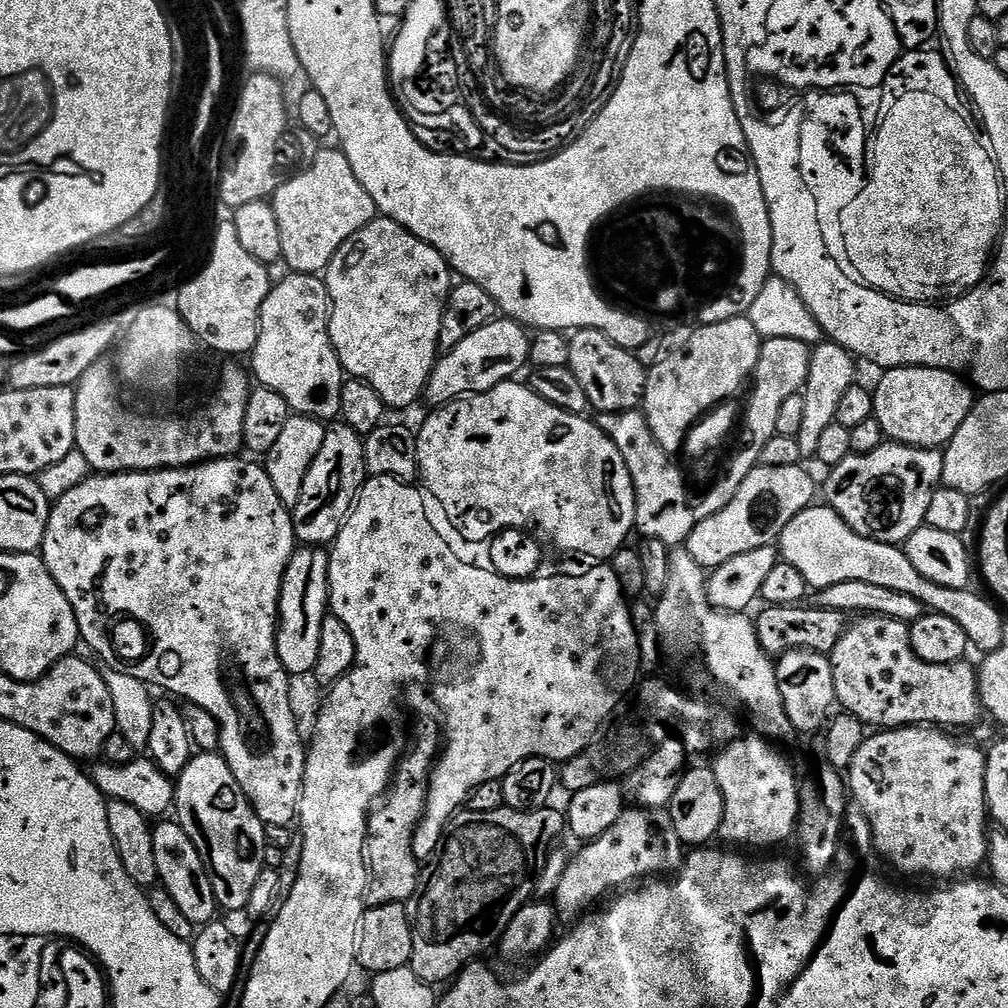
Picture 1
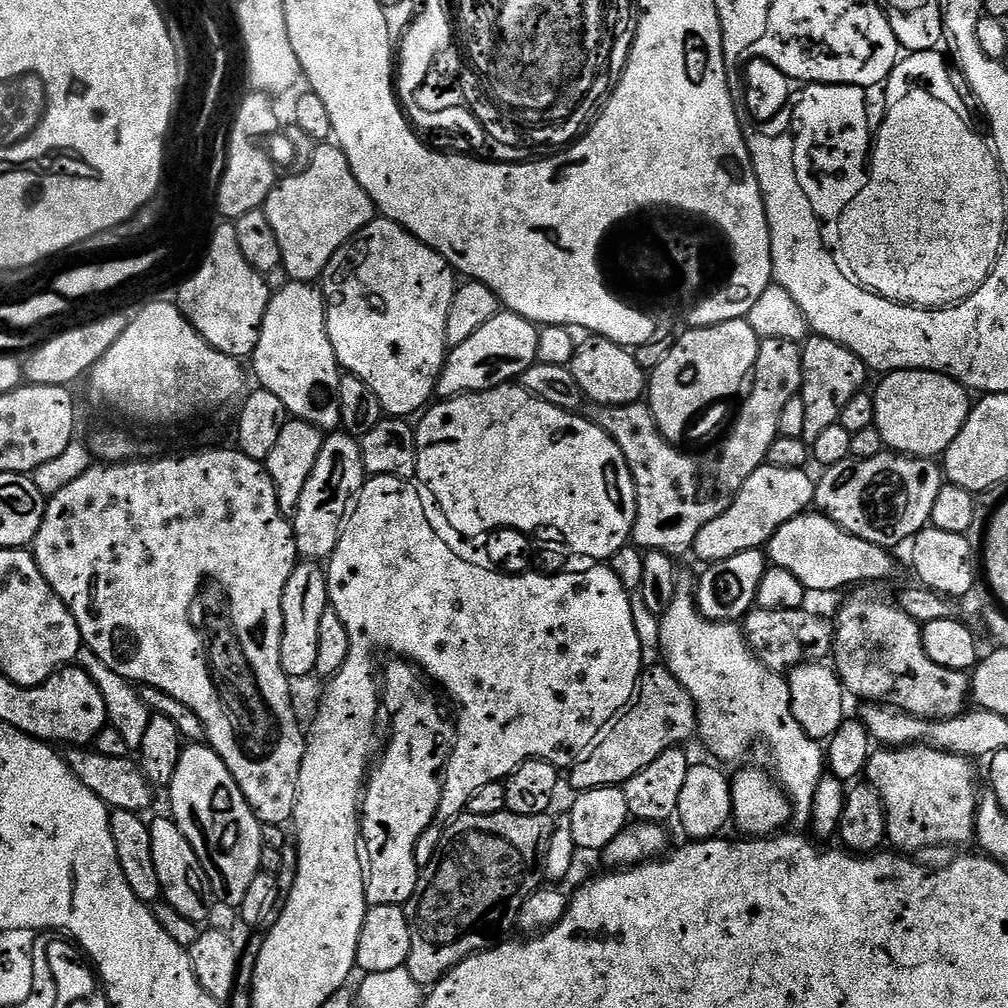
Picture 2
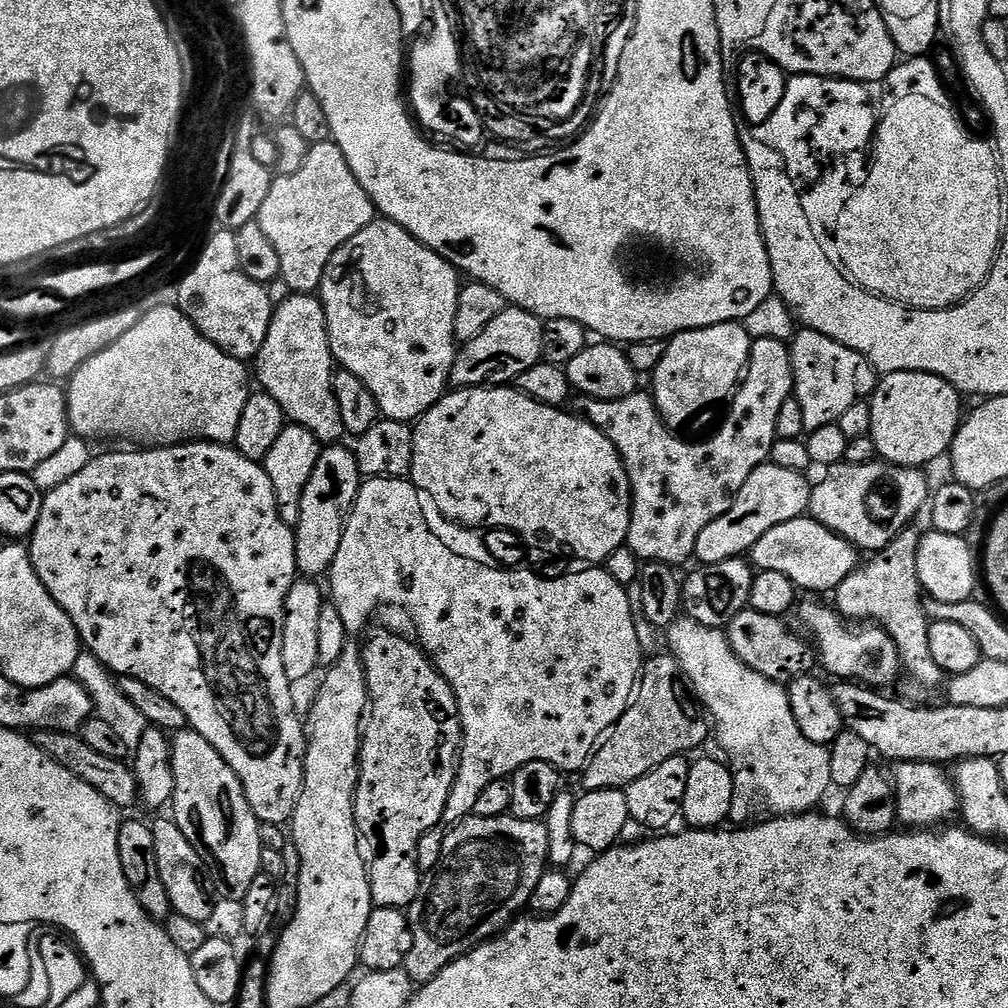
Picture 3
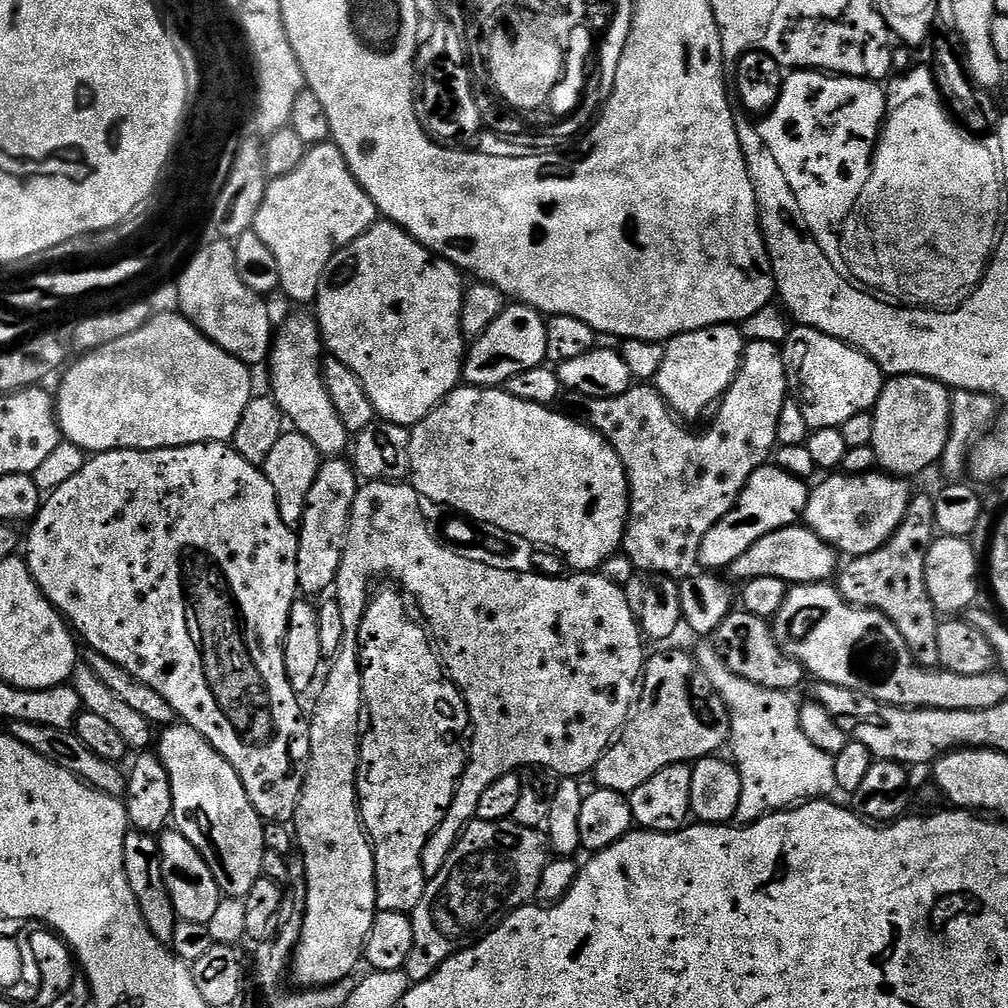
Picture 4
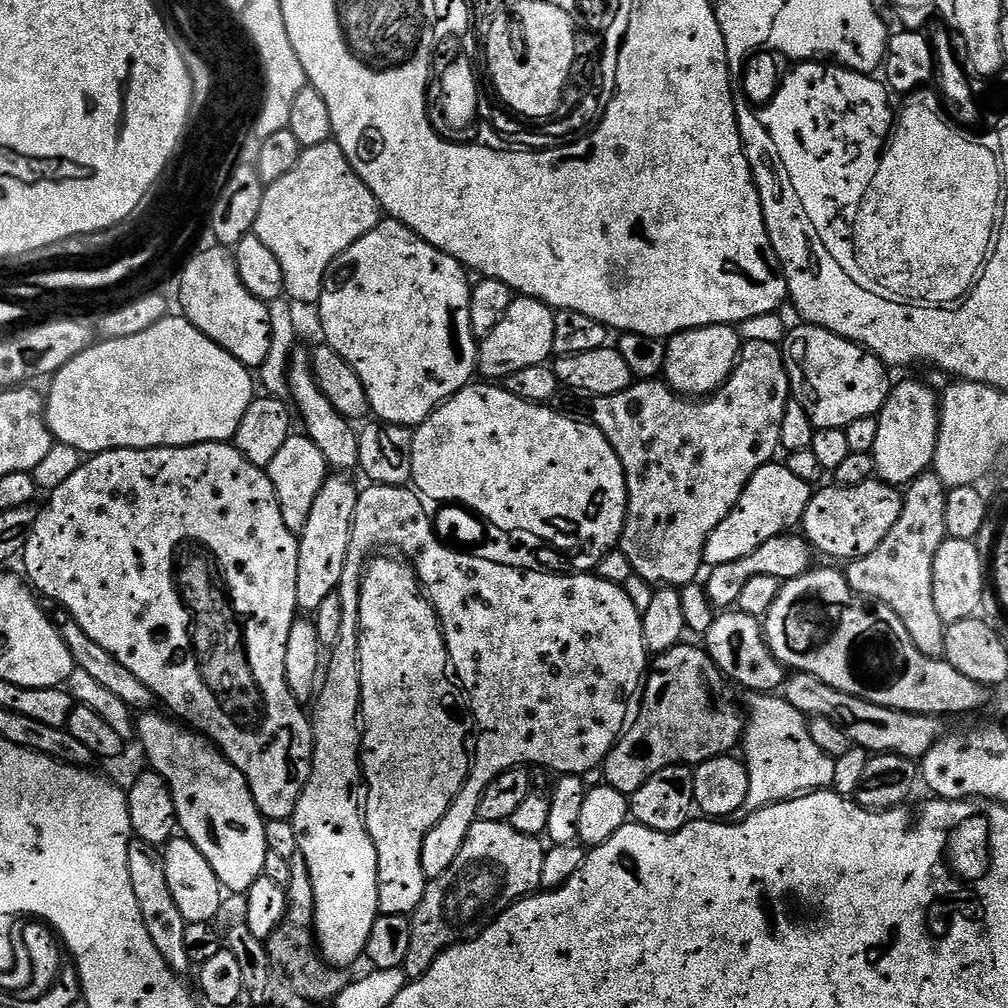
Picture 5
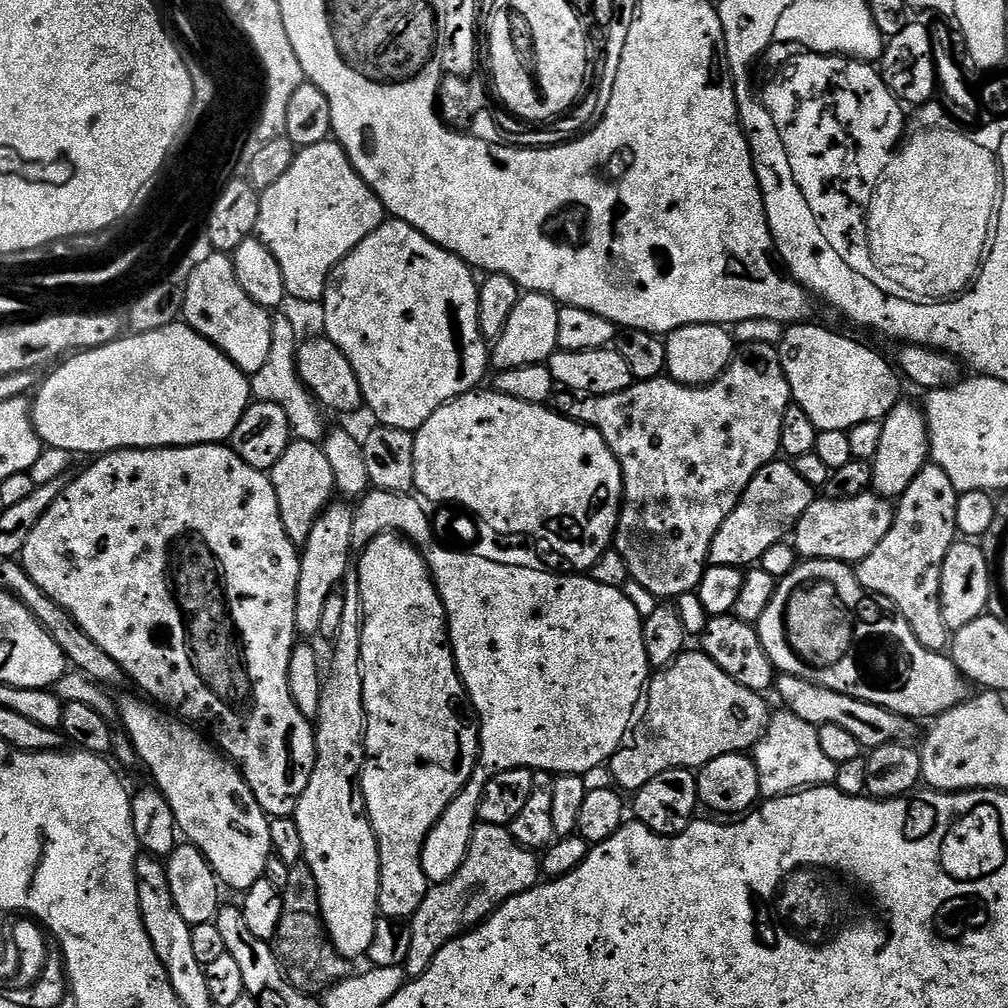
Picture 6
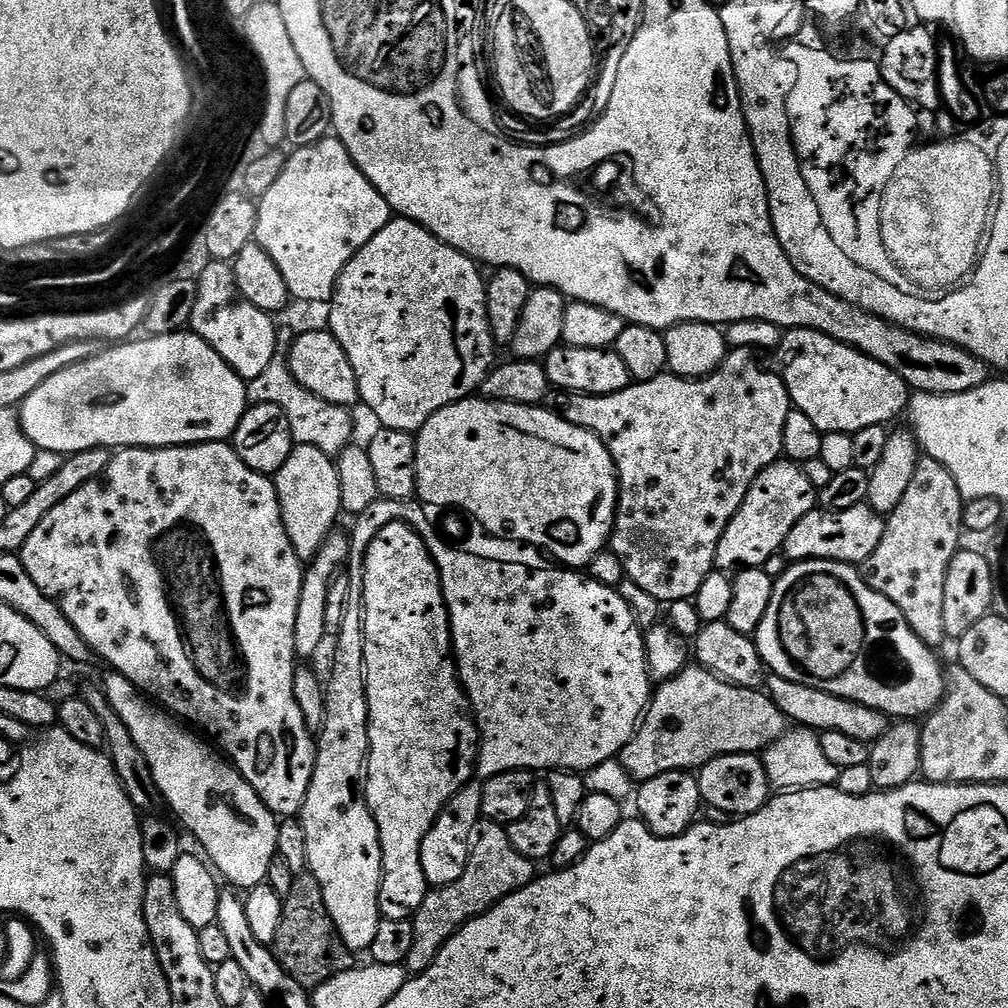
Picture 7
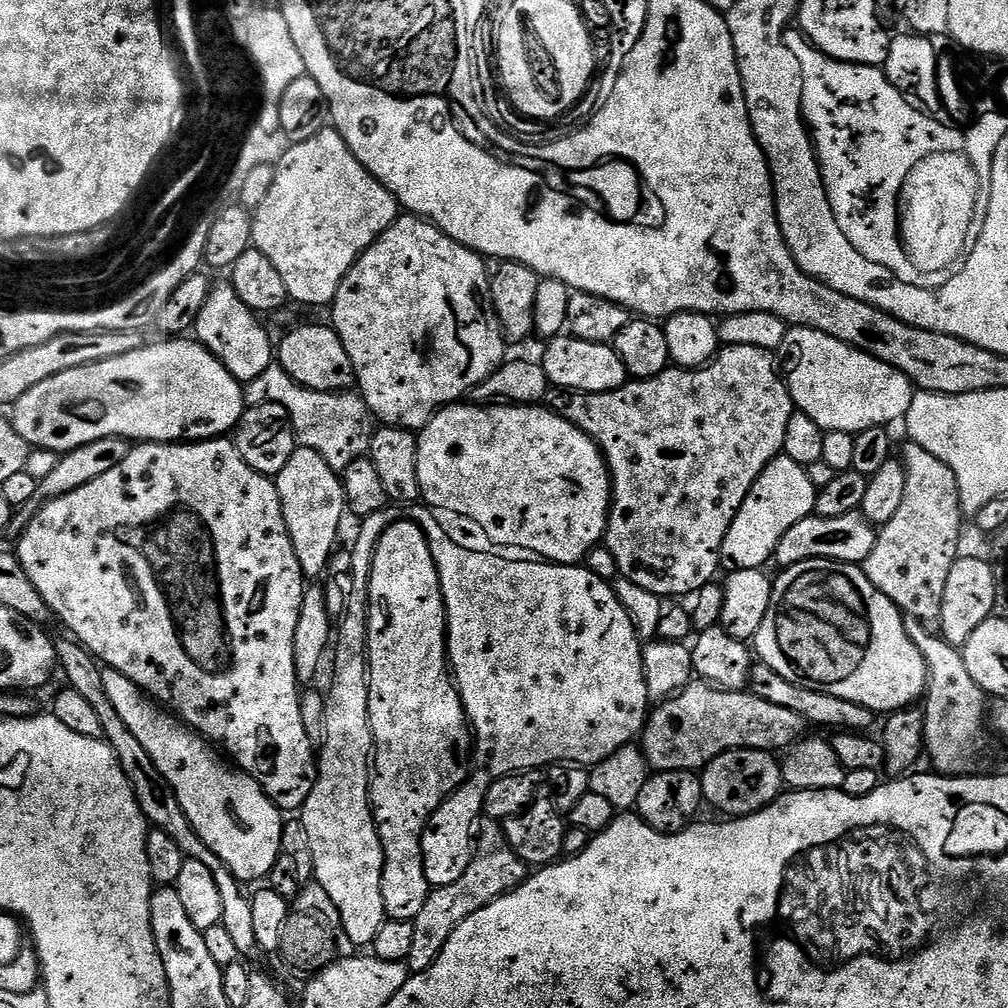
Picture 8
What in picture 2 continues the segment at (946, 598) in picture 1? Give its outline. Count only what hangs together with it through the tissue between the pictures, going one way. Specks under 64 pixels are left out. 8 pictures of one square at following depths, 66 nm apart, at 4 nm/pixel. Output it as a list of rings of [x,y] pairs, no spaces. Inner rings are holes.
[[[809,510],[783,524],[768,539],[766,555],[775,567],[790,570],[809,593],[836,592],[839,588],[863,585],[860,584],[863,580],[884,580],[896,568],[889,549],[850,534],[816,510]]]

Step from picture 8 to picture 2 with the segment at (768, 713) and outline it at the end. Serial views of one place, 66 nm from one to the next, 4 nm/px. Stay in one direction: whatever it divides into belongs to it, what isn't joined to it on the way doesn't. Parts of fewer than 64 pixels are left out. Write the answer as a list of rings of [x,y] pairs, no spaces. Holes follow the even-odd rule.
[[[666,666],[645,667],[631,704],[616,717],[588,755],[572,765],[566,776],[567,783],[568,780],[572,783],[573,793],[576,794],[595,788],[622,786],[634,778],[638,770],[646,770],[646,766],[650,766],[658,754],[667,748],[687,745],[687,740],[691,736],[693,739],[697,732],[696,704],[678,682],[678,678],[674,678]]]

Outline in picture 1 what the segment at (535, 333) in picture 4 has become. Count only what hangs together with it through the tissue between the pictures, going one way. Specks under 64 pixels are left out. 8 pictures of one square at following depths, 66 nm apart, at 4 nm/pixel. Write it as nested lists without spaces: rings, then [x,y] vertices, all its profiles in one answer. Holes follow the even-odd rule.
[[[507,318],[490,321],[486,326],[482,326],[482,330],[474,330],[470,338],[462,338],[458,346],[447,349],[437,359],[428,379],[428,387],[424,389],[423,399],[429,400],[432,406],[443,406],[453,400],[490,390],[504,380],[519,377],[524,364],[526,368],[529,363],[529,343],[530,336],[524,325]]]

